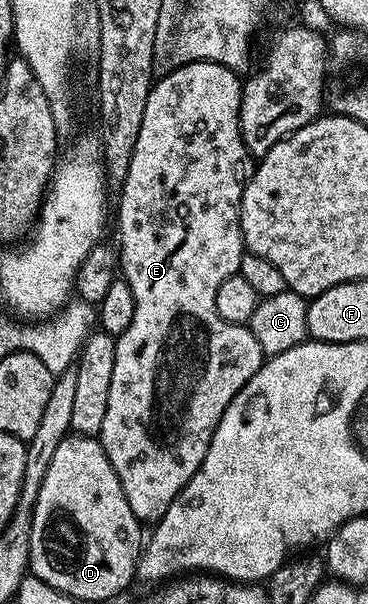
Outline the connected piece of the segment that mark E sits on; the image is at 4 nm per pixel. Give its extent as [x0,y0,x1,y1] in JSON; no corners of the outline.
[100,60,264,525]

